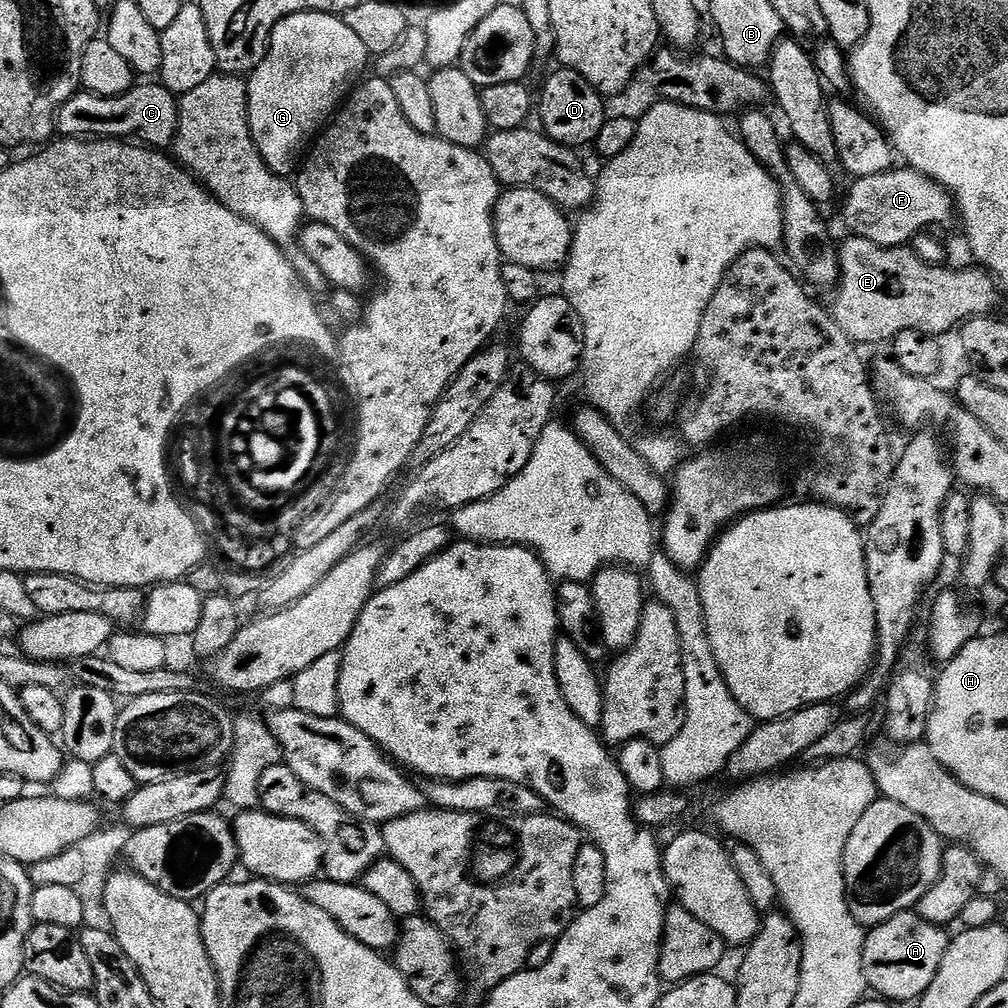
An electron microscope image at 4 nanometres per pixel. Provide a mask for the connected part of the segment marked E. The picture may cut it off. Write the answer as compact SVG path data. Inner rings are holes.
M849 235L848 240L839 241L838 255L840 258L840 279L835 285L834 293L836 292L836 301L830 304L830 311L833 320L838 322L838 326L842 326L842 330L850 339L855 340L857 345L865 346L864 344L880 344L883 342L891 342L898 334L902 334L902 330L918 330L925 332L931 336L940 338L943 337L943 332L959 329L960 325L965 320L972 319L973 316L987 316L995 313L997 310L996 303L1000 300L1002 295L1001 289L998 287L995 280L992 279L989 273L985 272L979 266L971 266L972 268L948 268L949 266L937 266L934 264L927 264L922 262L922 258L918 258L918 254L912 251L911 247L905 246L903 248L883 248L874 242L870 242L861 236Z

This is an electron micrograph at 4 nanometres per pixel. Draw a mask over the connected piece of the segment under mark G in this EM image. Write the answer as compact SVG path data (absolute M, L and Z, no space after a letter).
M331 12L294 14L282 18L278 26L274 26L266 58L246 80L248 125L256 142L256 149L271 172L288 178L301 167L318 133L335 117L338 106L343 105L354 85L365 75L363 72L368 60L370 61L370 53L366 46L362 46L358 34L354 34L354 30L346 26L343 18Z

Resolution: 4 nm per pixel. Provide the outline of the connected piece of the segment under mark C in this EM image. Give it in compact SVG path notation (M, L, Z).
M140 82L121 96L95 96L93 92L83 90L72 96L62 107L58 117L58 132L64 138L111 138L127 141L135 138L156 150L164 150L175 141L176 131L180 125L180 106L178 96L171 87L163 88L156 82Z

